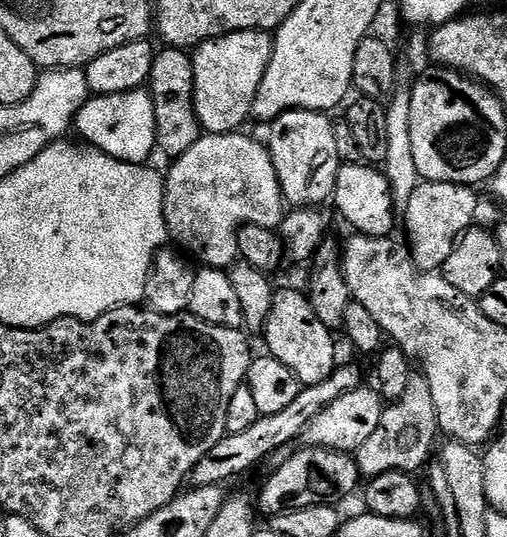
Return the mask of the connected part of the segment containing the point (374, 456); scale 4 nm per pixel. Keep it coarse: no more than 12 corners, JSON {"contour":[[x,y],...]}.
{"contour":[[426,378],[383,408],[359,474],[417,474],[439,436]]}

